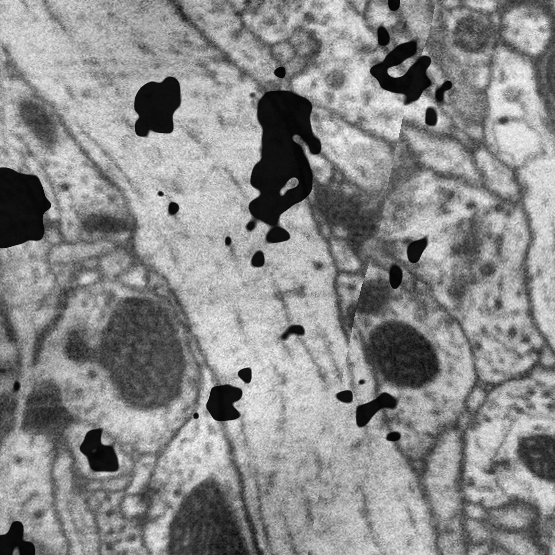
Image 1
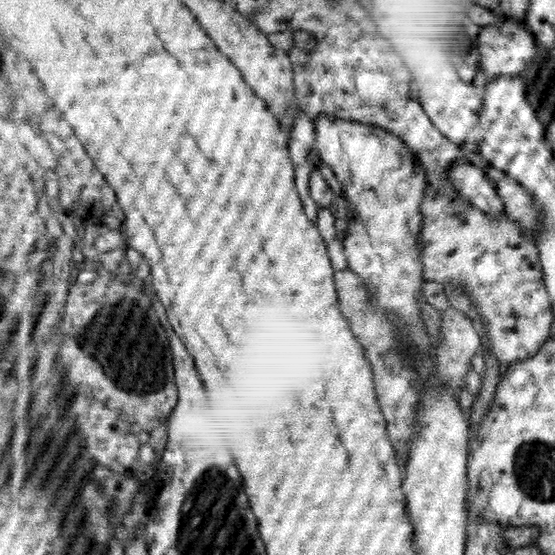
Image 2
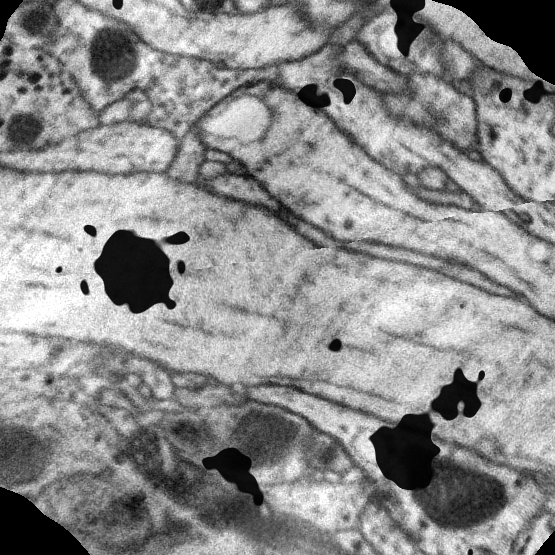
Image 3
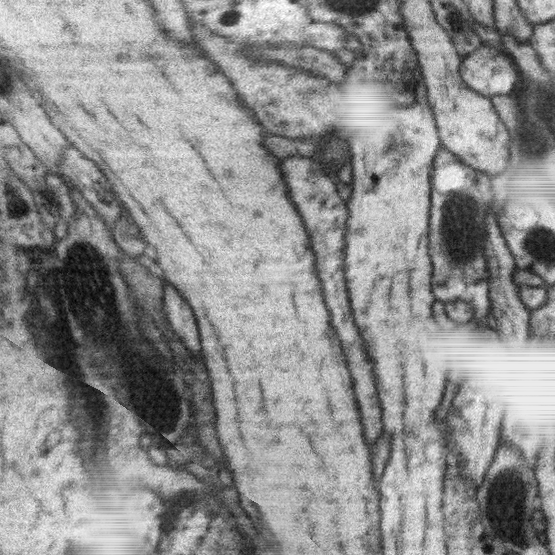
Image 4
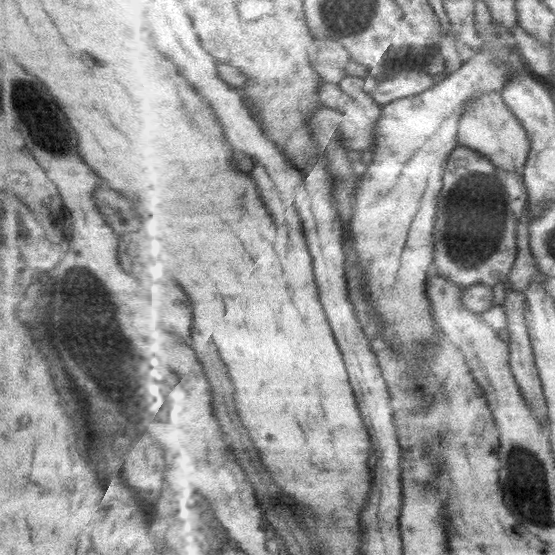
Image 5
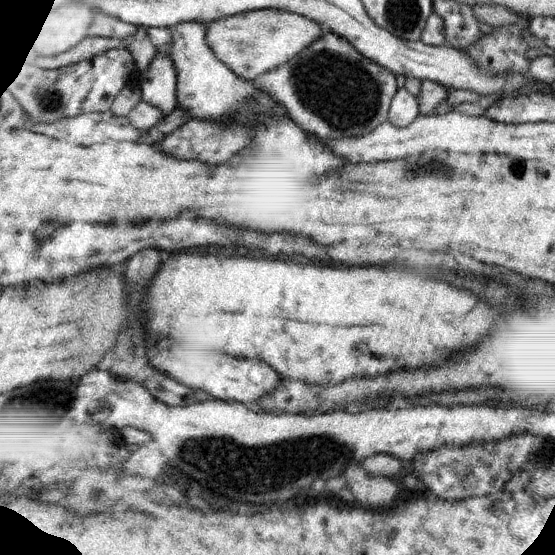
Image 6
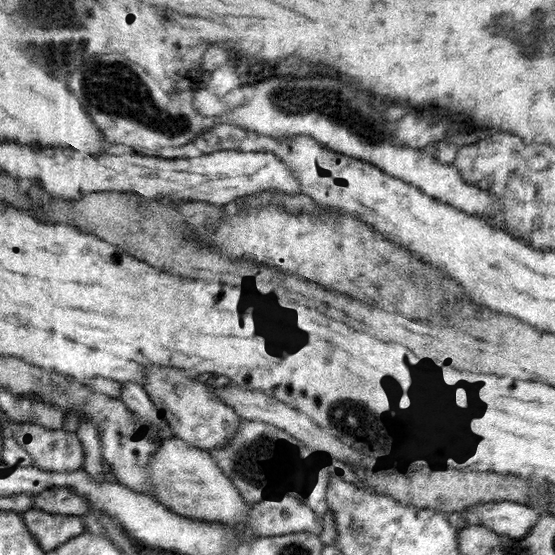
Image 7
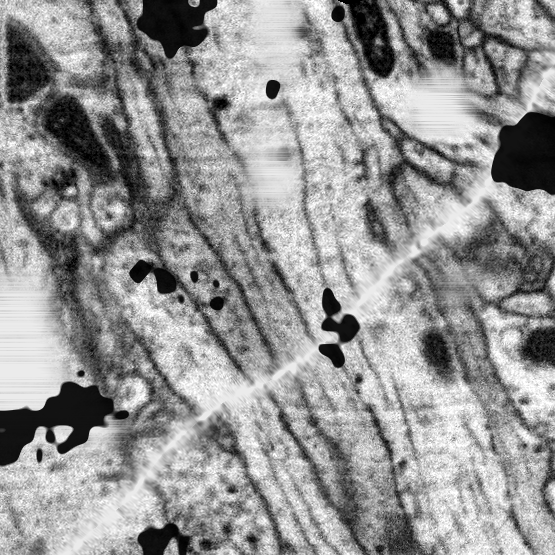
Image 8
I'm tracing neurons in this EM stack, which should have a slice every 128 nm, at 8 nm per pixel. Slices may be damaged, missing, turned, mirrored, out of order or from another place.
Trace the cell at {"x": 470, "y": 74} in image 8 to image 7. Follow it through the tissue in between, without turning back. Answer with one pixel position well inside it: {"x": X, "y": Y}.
{"x": 62, "y": 502}

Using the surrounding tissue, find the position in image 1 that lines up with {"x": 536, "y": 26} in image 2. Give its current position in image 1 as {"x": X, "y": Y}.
{"x": 554, "y": 22}

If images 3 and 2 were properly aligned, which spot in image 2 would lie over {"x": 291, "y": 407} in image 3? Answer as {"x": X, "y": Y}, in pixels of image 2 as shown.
{"x": 172, "y": 362}

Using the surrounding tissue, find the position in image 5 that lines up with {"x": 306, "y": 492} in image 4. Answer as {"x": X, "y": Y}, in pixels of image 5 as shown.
{"x": 322, "y": 465}

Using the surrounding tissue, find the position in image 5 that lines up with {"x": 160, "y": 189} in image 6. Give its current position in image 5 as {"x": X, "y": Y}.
{"x": 296, "y": 140}

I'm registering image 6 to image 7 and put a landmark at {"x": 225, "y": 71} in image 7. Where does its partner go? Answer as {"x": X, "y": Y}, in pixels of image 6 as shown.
{"x": 139, "y": 459}

